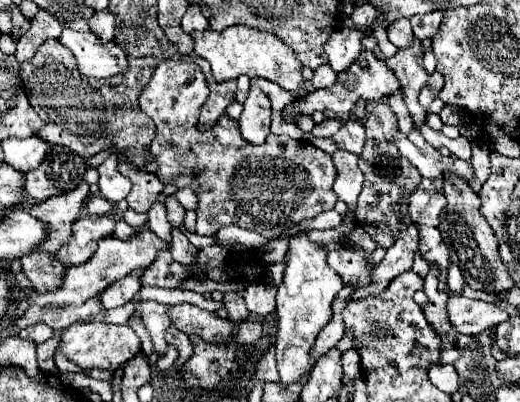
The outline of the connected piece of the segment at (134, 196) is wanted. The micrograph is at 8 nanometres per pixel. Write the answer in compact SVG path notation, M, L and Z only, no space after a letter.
M120 163L118 165L118 171L132 181L132 191L128 193L126 201L128 201L128 207L134 209L134 211L140 211L140 213L146 213L152 203L156 201L156 197L162 193L164 185L160 183L158 175L156 173L148 173L148 171L142 171L142 169L136 169L134 165L130 163Z

